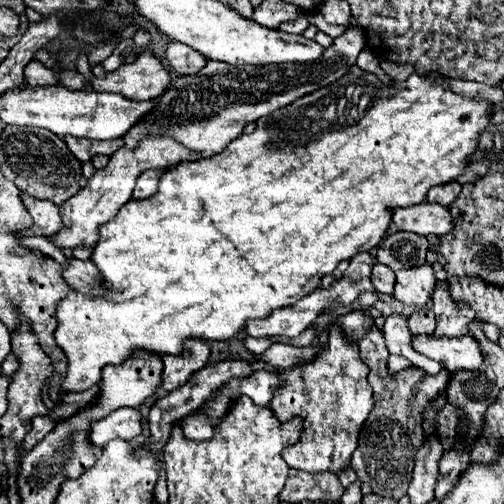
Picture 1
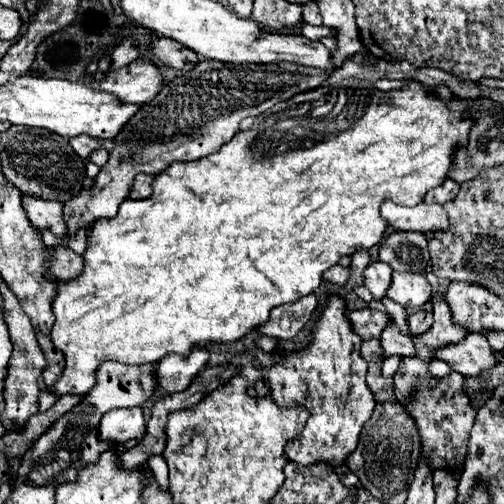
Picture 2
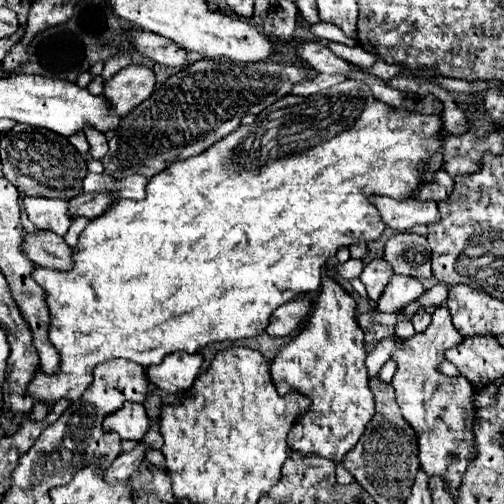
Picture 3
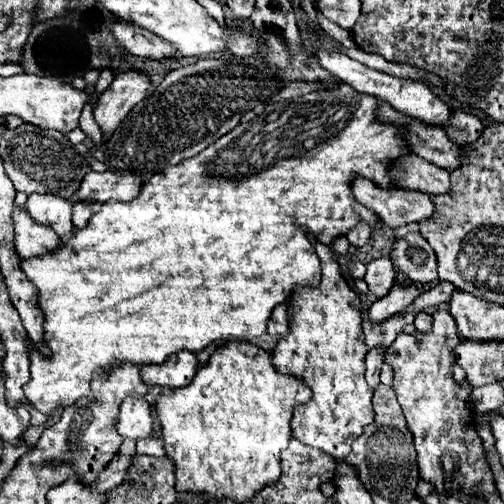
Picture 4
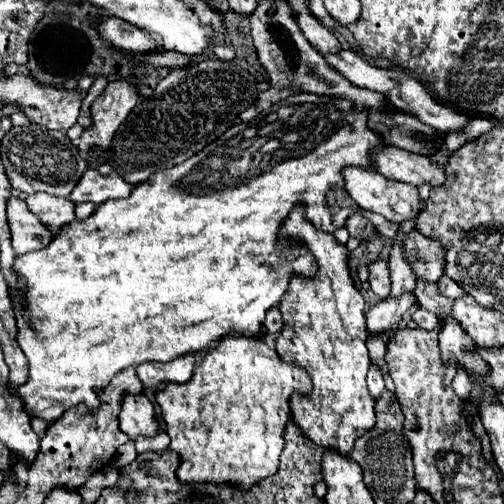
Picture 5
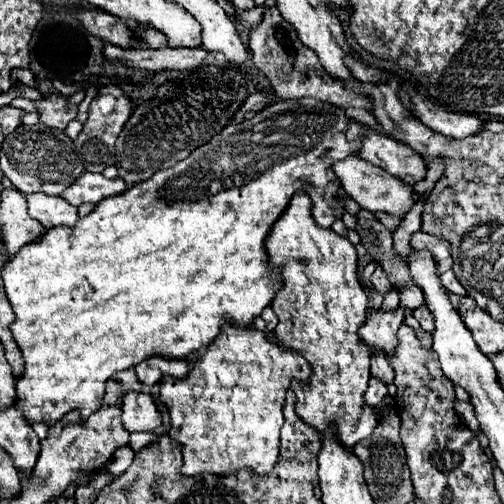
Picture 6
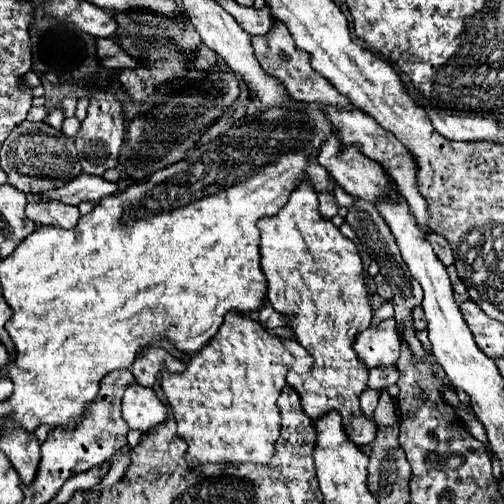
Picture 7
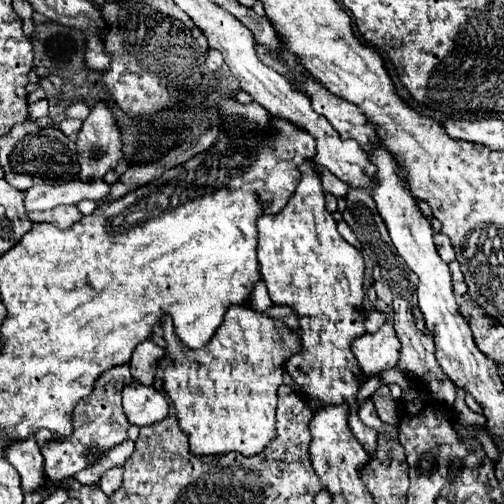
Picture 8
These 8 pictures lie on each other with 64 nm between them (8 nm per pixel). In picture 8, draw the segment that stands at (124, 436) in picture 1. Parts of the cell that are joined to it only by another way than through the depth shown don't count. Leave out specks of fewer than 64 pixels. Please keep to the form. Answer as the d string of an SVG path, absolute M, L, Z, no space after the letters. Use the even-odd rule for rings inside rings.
M130 382L122 390L124 414L136 426L148 426L168 416L168 402L154 386Z

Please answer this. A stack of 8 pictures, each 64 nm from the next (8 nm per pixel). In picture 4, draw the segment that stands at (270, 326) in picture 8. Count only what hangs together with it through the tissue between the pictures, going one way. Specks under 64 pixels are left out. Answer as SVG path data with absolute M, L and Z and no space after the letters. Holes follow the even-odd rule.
M226 342L212 352L206 364L198 366L192 384L184 388L164 388L156 400L158 418L162 422L162 440L166 454L174 460L176 488L190 492L206 492L214 498L232 498L236 502L252 498L264 484L280 476L280 452L290 442L292 408L308 402L312 390L296 376L284 376L272 364L272 354L256 344Z

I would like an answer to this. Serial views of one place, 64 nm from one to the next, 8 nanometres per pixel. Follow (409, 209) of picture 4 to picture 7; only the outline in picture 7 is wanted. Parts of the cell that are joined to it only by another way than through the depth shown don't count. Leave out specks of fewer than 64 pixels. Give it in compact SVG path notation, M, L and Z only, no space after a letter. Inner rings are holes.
M330 134L322 142L320 154L318 154L318 162L352 196L360 196L360 198L366 198L370 202L378 202L378 198L382 198L382 196L388 194L388 182L390 182L390 178L386 176L386 172L382 170L382 166L376 164L374 160L368 160L368 156L360 154L356 146L344 146L336 134Z

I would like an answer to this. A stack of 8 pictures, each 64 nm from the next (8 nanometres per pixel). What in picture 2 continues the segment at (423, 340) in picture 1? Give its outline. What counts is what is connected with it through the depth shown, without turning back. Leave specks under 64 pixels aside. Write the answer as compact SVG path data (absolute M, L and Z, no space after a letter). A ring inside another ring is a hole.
M468 334L462 342L450 344L436 352L438 360L444 360L452 366L452 370L462 376L478 376L484 370L496 368L496 352L492 350L486 336Z

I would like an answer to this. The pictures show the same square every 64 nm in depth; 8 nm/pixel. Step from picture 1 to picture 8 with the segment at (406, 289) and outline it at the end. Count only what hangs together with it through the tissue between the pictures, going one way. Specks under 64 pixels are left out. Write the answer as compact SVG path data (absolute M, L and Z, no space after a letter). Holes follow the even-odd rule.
M382 326L374 334L364 334L354 340L352 352L360 366L360 382L372 376L380 376L382 370L396 366L400 354L400 342L392 326Z

